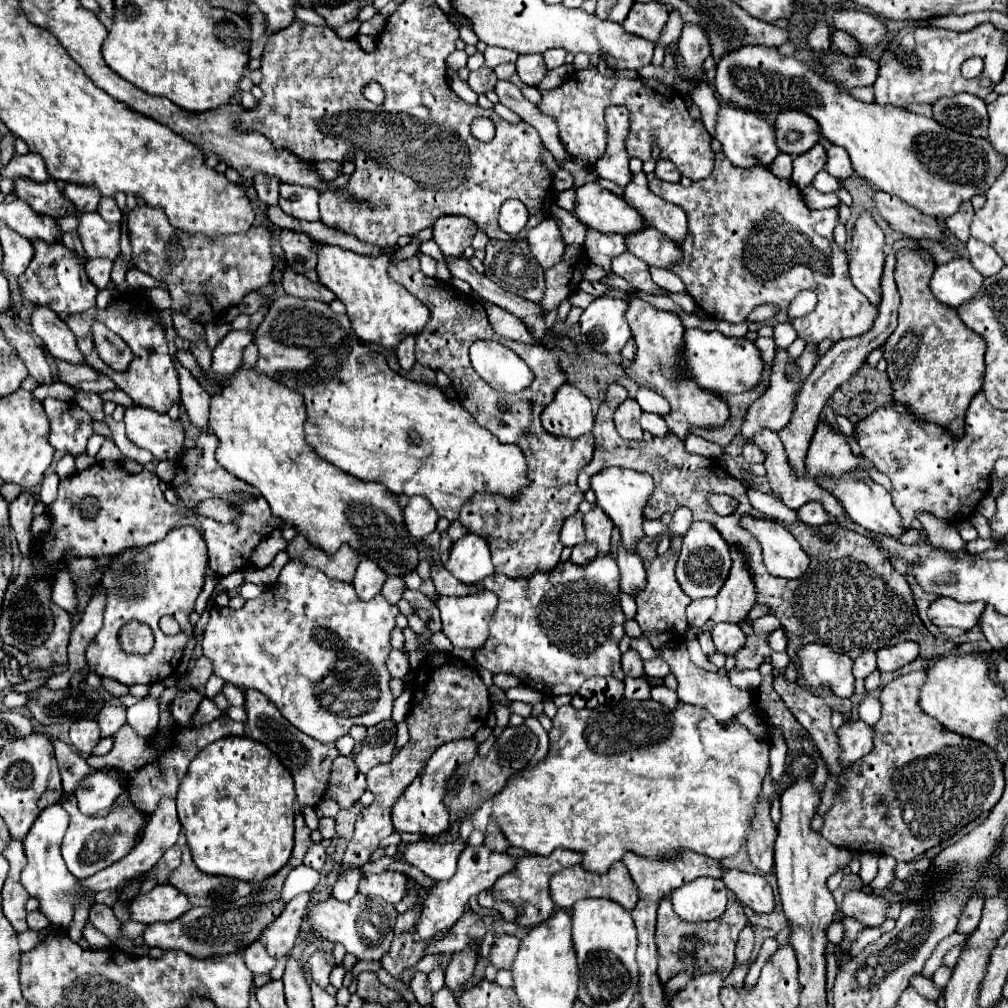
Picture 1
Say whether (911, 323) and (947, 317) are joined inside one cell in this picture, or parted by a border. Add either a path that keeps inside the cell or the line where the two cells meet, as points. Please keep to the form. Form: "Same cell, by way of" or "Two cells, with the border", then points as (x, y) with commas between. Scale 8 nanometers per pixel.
Same cell, by way of (926, 311)

